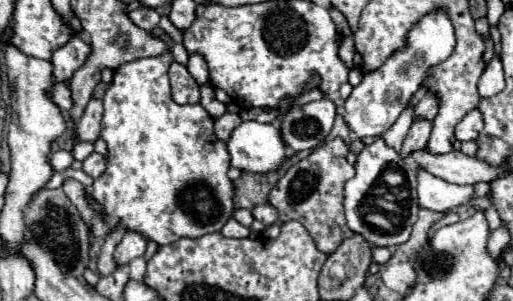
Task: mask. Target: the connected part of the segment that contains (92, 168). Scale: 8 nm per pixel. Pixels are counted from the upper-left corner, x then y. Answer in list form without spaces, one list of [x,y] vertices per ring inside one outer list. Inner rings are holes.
[[[93,152],[87,160],[83,160],[83,172],[91,178],[99,178],[105,172],[105,158],[97,152]]]

